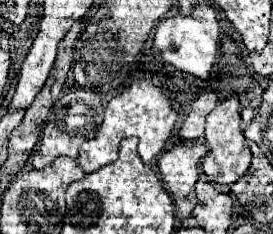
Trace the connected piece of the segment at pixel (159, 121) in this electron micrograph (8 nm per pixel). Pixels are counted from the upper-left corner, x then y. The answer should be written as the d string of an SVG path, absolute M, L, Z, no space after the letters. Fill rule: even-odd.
M147 79L134 80L123 93L119 93L117 97L113 97L107 103L103 125L97 131L95 139L85 141L81 145L77 163L81 165L81 169L85 173L97 171L103 165L113 163L117 159L117 151L119 151L121 139L133 137L133 135L139 137L139 157L145 163L149 163L153 157L157 157L163 151L163 145L169 139L175 121L177 121L177 115L171 109L167 97L161 93L161 89L157 89L155 85L151 85L151 81L147 81Z

